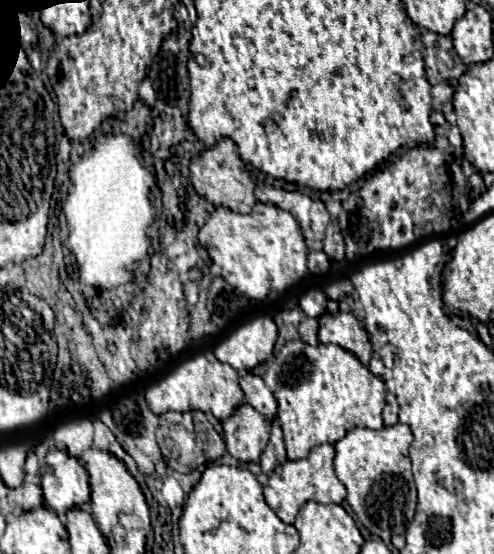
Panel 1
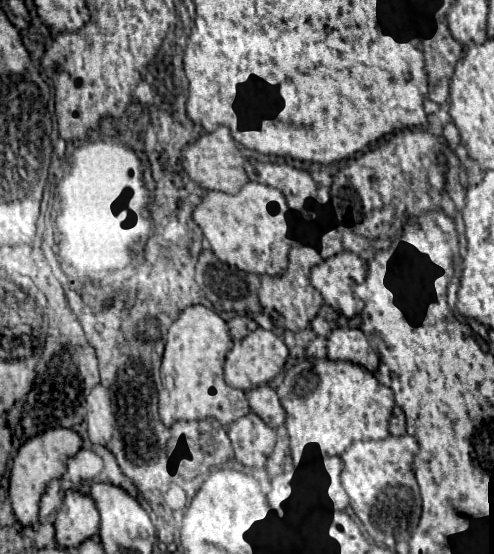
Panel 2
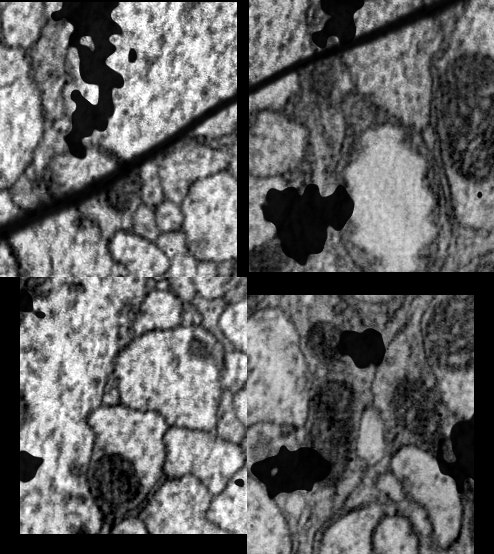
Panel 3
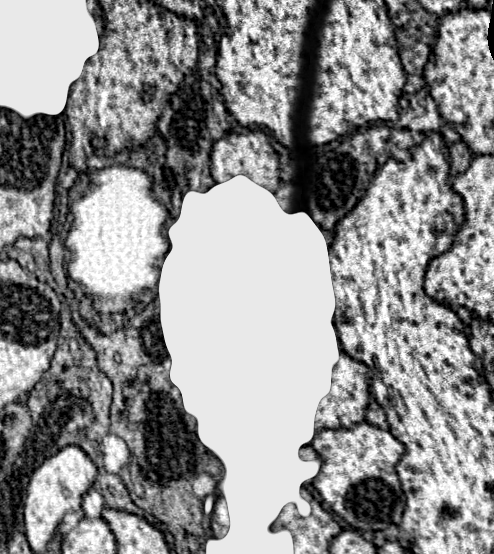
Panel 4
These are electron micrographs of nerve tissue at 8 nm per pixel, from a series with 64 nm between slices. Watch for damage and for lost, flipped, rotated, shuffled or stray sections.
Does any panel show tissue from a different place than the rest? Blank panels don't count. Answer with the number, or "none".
none

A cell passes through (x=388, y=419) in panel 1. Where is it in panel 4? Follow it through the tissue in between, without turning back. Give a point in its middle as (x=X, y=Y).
(x=375, y=417)

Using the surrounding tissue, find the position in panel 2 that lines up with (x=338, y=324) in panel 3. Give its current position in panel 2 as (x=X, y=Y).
(x=130, y=313)

